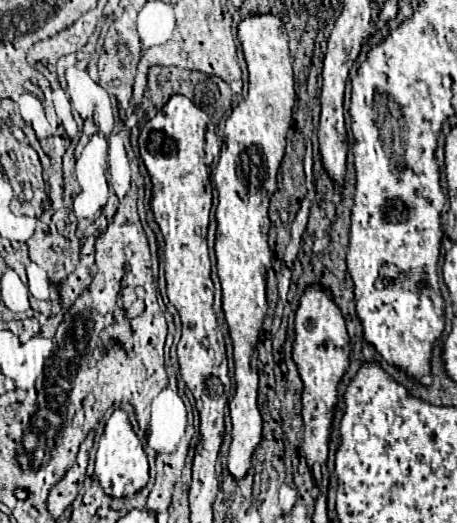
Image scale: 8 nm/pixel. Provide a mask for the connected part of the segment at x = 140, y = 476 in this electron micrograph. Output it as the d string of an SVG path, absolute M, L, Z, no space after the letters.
M122 408L114 410L110 420L106 422L104 434L102 434L102 438L98 442L98 450L96 450L96 470L94 470L94 474L98 476L100 486L110 496L118 496L118 498L138 492L148 482L148 460L146 460L144 446L138 440L136 432L132 430L130 418Z

